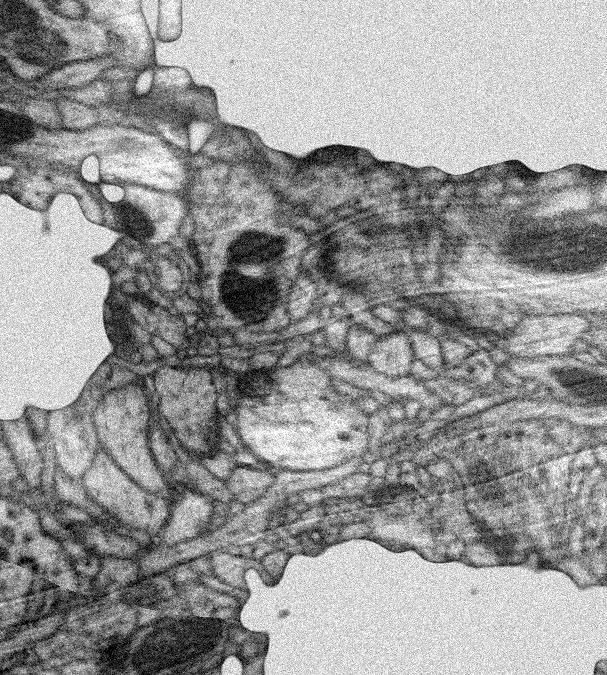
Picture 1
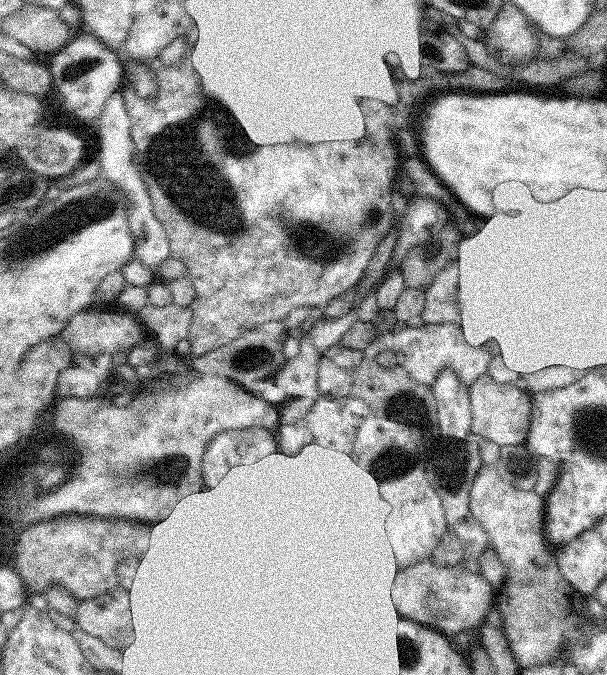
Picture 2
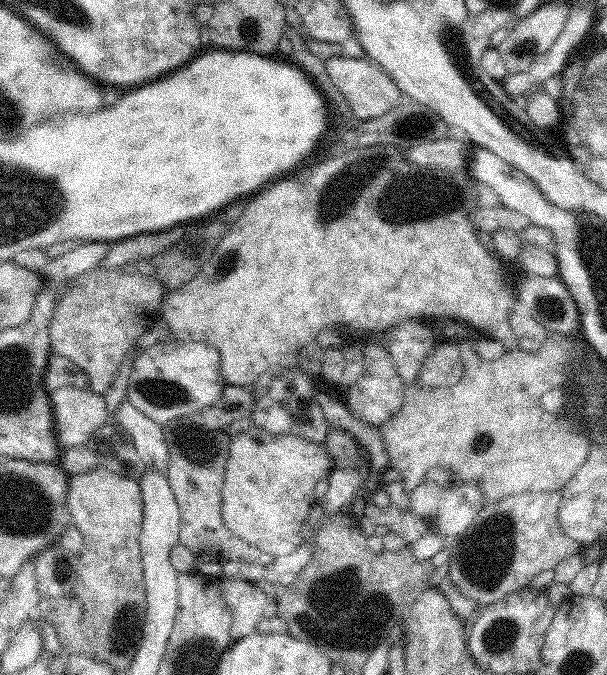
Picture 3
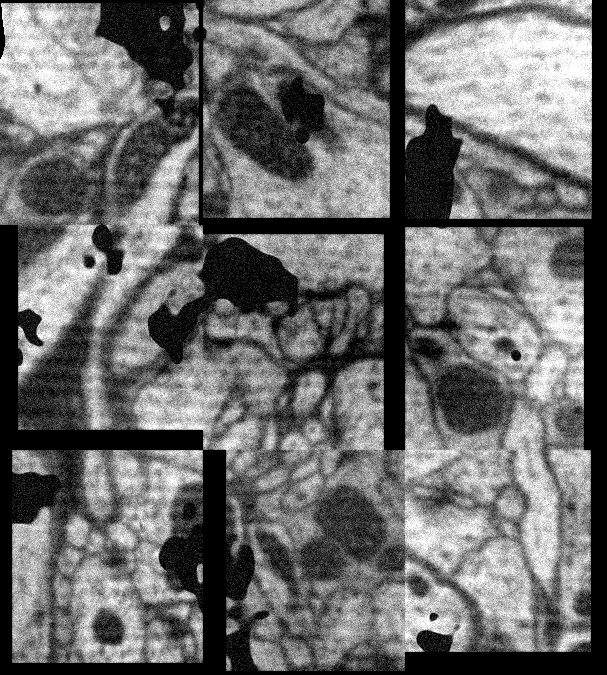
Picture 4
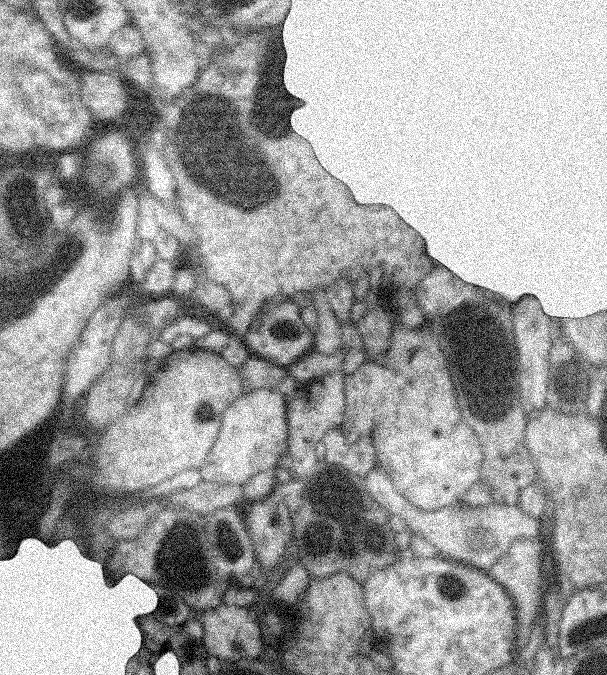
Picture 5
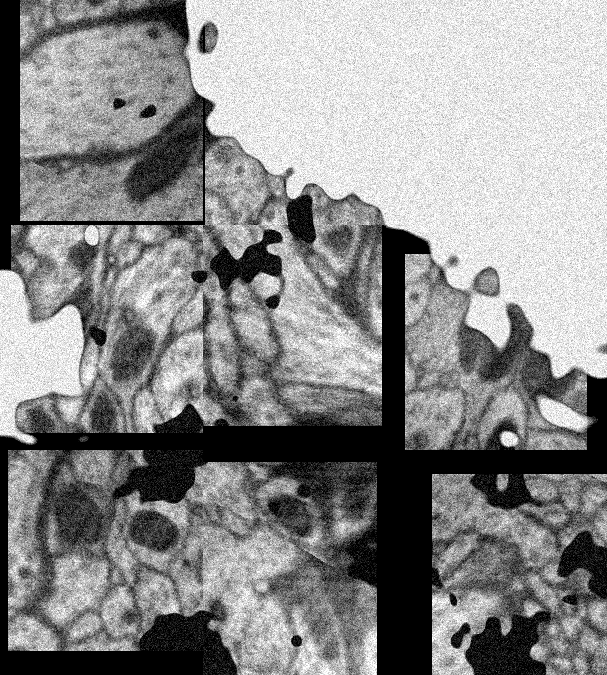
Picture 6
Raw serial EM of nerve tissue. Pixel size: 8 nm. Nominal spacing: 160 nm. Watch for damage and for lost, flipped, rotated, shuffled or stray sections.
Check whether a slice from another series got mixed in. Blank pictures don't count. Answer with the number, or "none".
1

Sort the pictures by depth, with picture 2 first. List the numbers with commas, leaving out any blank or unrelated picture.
2, 5, 4, 3, 6

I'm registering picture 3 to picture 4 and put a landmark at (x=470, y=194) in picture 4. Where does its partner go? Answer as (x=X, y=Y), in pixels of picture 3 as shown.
(x=224, y=251)

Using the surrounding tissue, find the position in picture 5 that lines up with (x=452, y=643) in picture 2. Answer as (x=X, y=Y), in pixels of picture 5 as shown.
(x=498, y=564)

